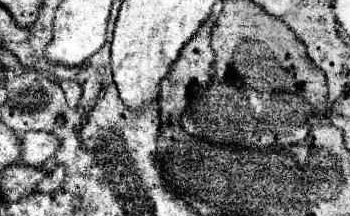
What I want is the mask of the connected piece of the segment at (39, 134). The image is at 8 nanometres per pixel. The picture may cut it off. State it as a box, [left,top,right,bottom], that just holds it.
[20,131,60,167]

